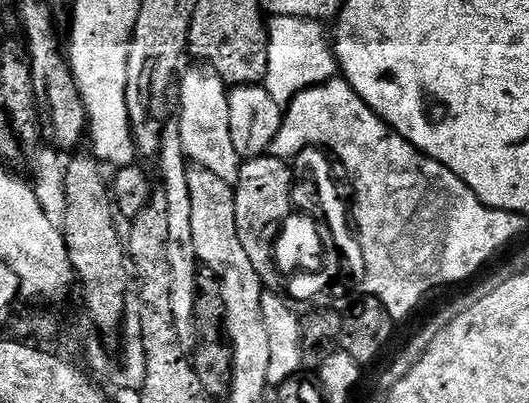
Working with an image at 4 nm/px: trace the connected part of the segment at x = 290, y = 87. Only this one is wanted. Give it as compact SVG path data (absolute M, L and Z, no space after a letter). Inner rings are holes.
M272 17L268 27L268 70L263 86L277 105L286 108L305 89L325 84L339 72L336 52L320 21L301 17Z

